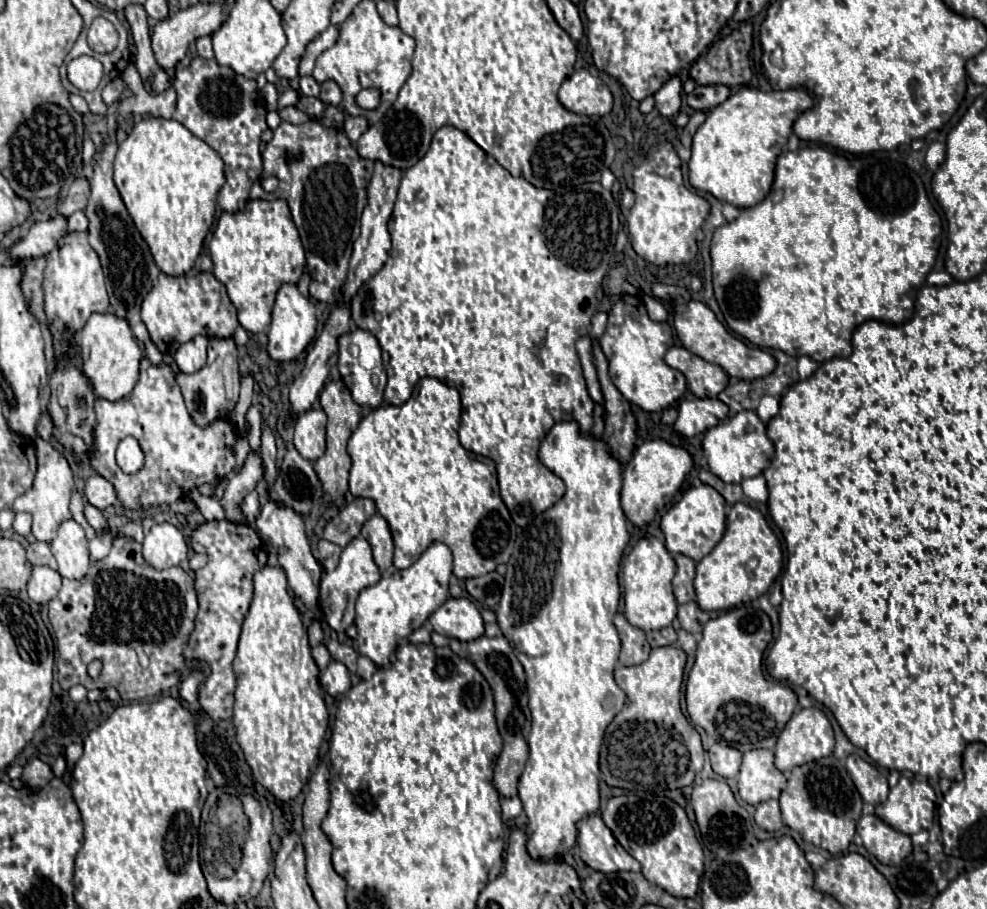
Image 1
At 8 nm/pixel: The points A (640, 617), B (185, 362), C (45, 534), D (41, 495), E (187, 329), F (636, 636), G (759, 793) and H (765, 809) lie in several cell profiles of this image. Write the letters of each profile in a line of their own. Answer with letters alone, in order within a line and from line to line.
A
B
C D
E
F
G
H

